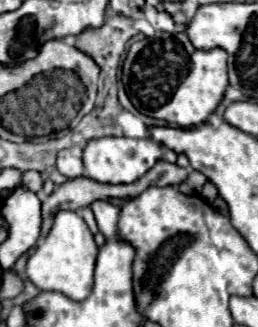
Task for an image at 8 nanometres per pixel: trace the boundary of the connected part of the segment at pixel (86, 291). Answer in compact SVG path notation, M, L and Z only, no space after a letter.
M58 211L48 237L28 257L26 273L28 273L28 279L40 291L58 291L70 297L72 301L84 301L92 291L96 257L98 257L98 247L84 219L76 211Z

